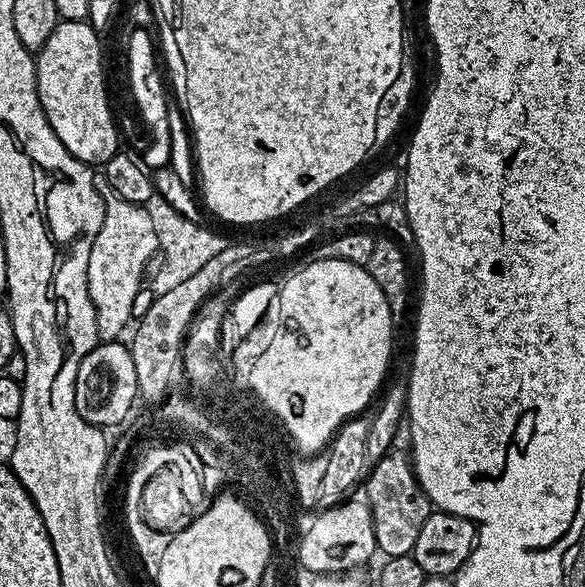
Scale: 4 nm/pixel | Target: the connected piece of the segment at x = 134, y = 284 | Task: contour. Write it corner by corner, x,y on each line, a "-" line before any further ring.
105,195
102,230
94,238
88,267
88,293
96,307
96,335
101,341
116,342
123,337
124,327
133,319
134,294
145,283
144,267
157,252
158,234
154,234
147,207

